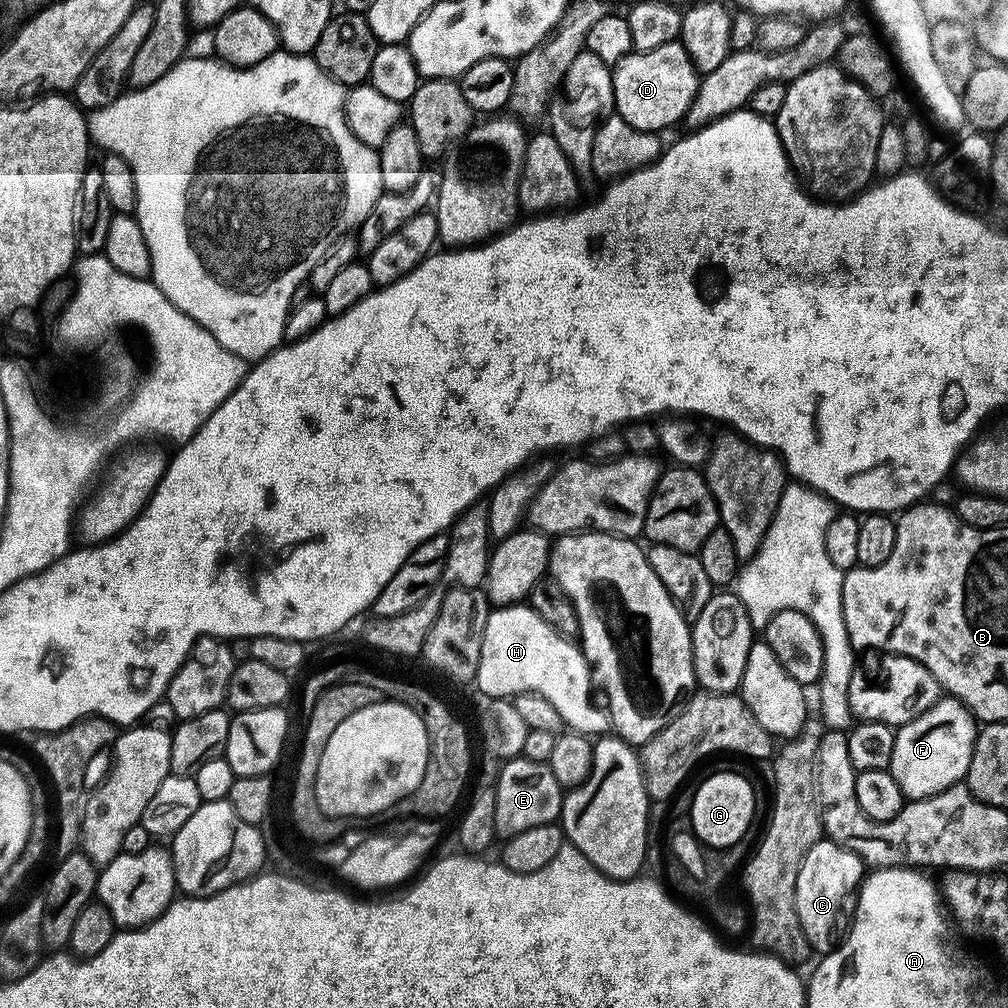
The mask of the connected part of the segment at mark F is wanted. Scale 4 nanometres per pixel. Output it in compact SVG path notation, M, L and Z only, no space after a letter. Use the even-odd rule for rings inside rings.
M941 698L932 708L925 708L908 724L895 729L891 774L902 794L912 802L953 788L967 777L974 750L977 721L968 707L955 698Z

